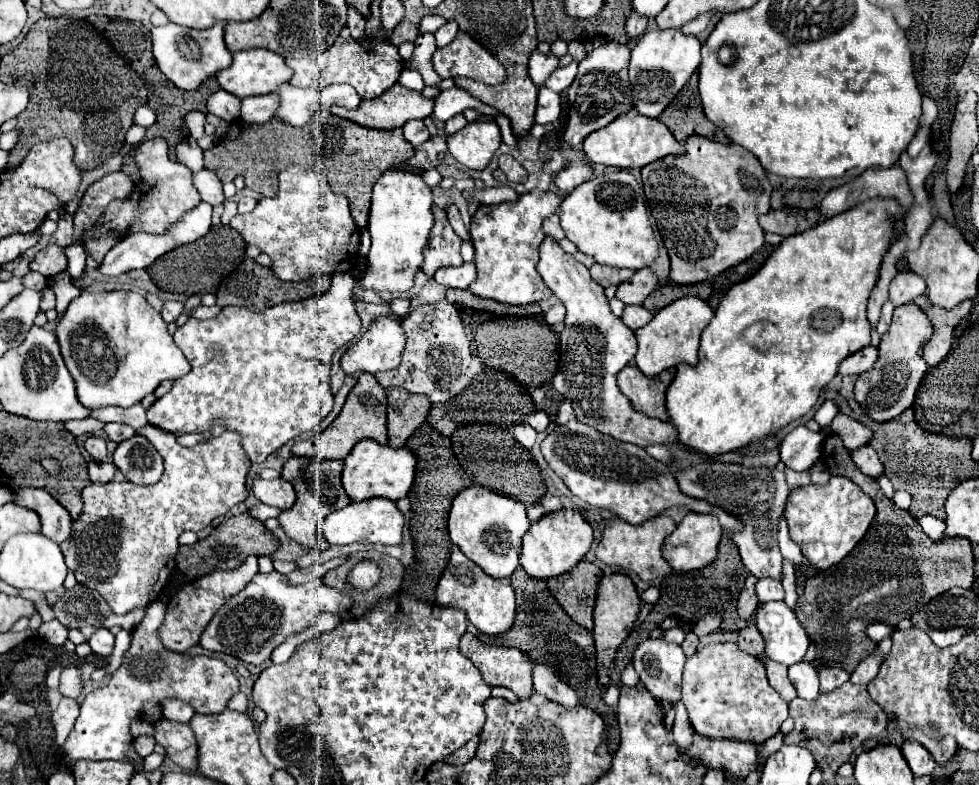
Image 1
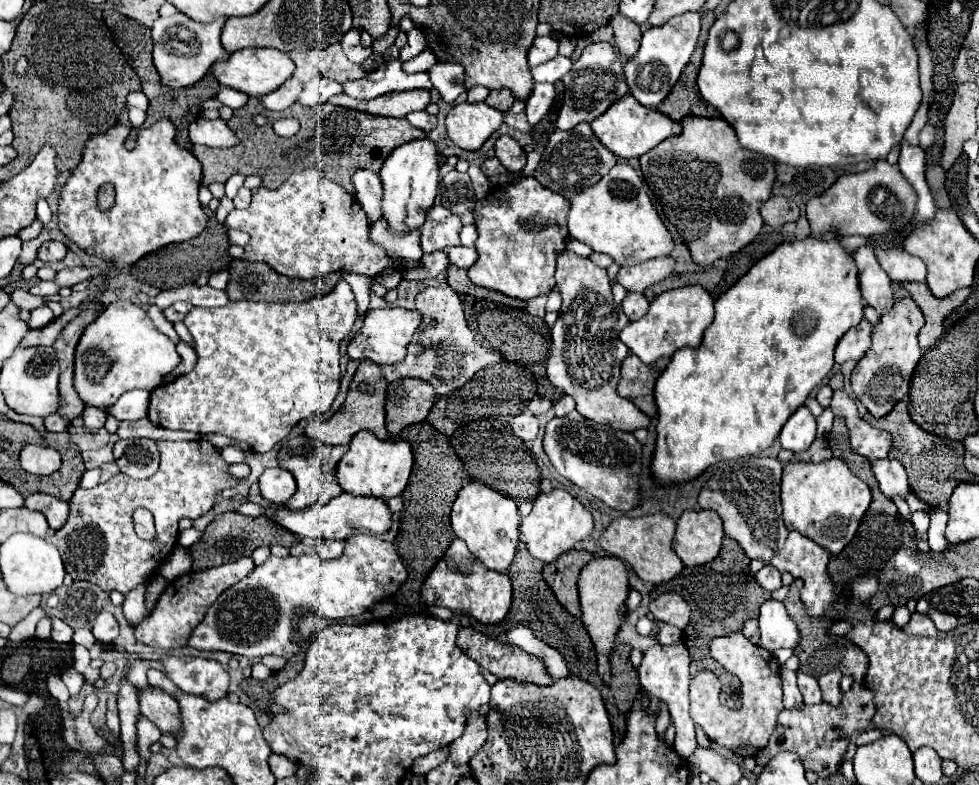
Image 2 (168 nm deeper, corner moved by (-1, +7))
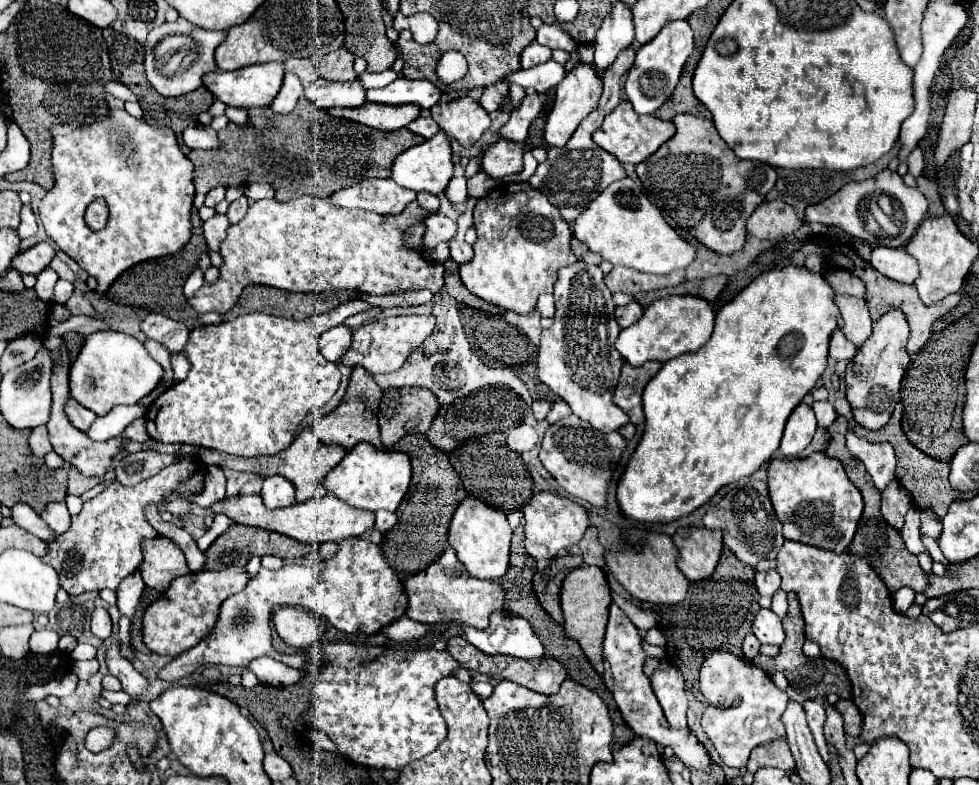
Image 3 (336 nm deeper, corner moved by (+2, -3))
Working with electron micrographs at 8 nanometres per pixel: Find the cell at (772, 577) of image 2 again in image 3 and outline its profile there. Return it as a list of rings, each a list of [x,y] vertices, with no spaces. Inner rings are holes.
[[[775,569],[759,571],[755,575],[755,585],[759,589],[759,595],[773,595],[779,589],[779,583],[781,583],[781,577]]]

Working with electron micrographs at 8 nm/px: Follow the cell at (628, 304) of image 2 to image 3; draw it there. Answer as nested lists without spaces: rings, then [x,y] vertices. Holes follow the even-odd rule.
[[[631,301],[629,305],[615,309],[615,319],[617,319],[619,327],[629,327],[629,325],[633,325],[635,321],[641,319],[641,315],[643,315],[643,307],[641,307],[637,301]]]

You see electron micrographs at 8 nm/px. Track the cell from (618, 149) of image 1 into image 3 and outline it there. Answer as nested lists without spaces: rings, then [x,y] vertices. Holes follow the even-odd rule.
[[[621,101],[603,121],[603,125],[593,133],[593,141],[615,155],[621,163],[641,163],[653,155],[667,139],[675,135],[675,125],[671,121],[661,121],[655,115],[637,115],[629,101]]]

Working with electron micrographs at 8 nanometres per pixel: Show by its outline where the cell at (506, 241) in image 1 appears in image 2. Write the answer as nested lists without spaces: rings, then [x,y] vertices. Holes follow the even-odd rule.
[[[534,177],[518,179],[516,183],[502,185],[492,189],[492,193],[474,207],[474,223],[478,229],[476,251],[478,261],[468,269],[468,277],[474,285],[494,289],[514,299],[530,301],[538,295],[550,293],[554,289],[554,269],[556,269],[556,253],[566,249],[568,241],[568,227],[566,227],[566,213],[568,213],[568,199],[560,193],[554,193],[542,187]]]

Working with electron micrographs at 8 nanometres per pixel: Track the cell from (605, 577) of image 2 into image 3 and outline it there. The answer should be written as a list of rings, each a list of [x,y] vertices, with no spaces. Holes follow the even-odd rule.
[[[581,565],[573,569],[565,577],[559,597],[561,597],[563,617],[565,617],[565,625],[563,625],[565,633],[581,645],[583,653],[587,655],[595,671],[603,673],[603,635],[605,635],[609,603],[611,603],[611,591],[609,591],[605,573],[599,567],[589,567],[589,565]]]

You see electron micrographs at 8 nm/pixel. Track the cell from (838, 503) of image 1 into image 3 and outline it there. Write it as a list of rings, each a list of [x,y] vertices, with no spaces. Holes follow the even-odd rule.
[[[813,453],[805,459],[773,457],[767,467],[767,483],[773,509],[783,523],[785,539],[837,553],[849,547],[863,513],[863,497],[849,481],[839,459],[827,453]]]

